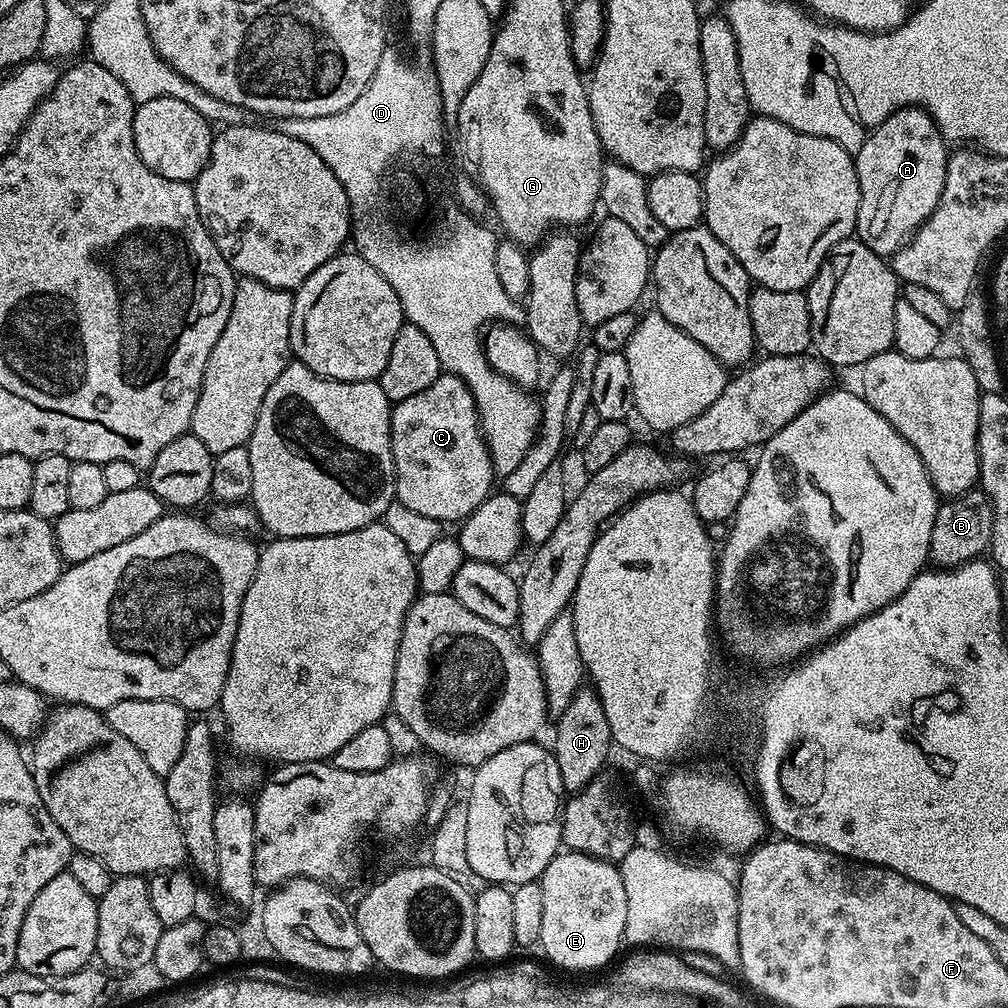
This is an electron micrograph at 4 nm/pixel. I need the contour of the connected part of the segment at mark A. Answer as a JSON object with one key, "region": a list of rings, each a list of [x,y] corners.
{"region":[[[899,108],[869,134],[862,150],[854,154],[860,187],[855,235],[874,254],[895,256],[934,214],[942,198],[949,155],[944,135],[922,108]]]}

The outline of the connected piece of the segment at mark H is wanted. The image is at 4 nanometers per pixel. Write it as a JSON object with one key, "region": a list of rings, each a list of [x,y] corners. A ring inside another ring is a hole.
{"region":[[[588,686],[574,694],[570,706],[559,713],[557,720],[560,721],[556,724],[556,741],[550,744],[550,751],[558,762],[558,774],[565,793],[575,794],[603,773],[600,771],[608,760],[608,751],[614,748],[610,722],[600,701],[600,693]]]}

